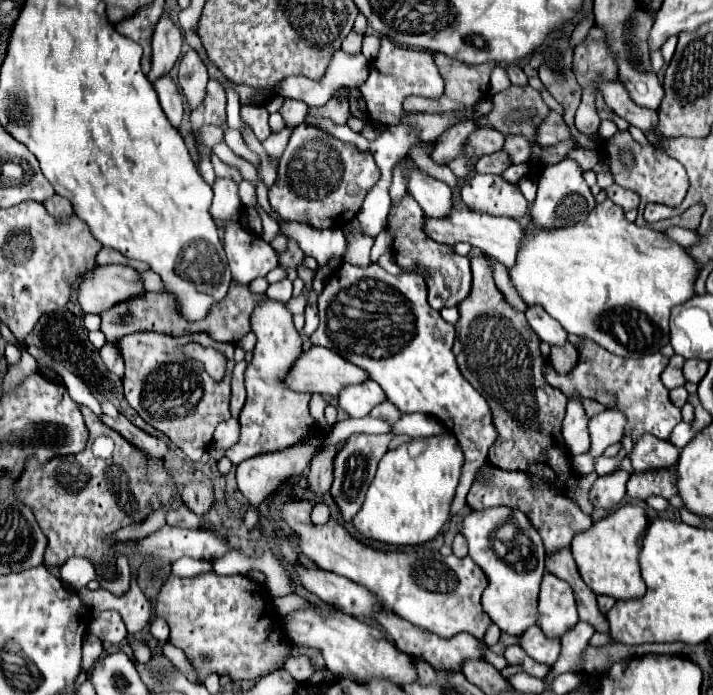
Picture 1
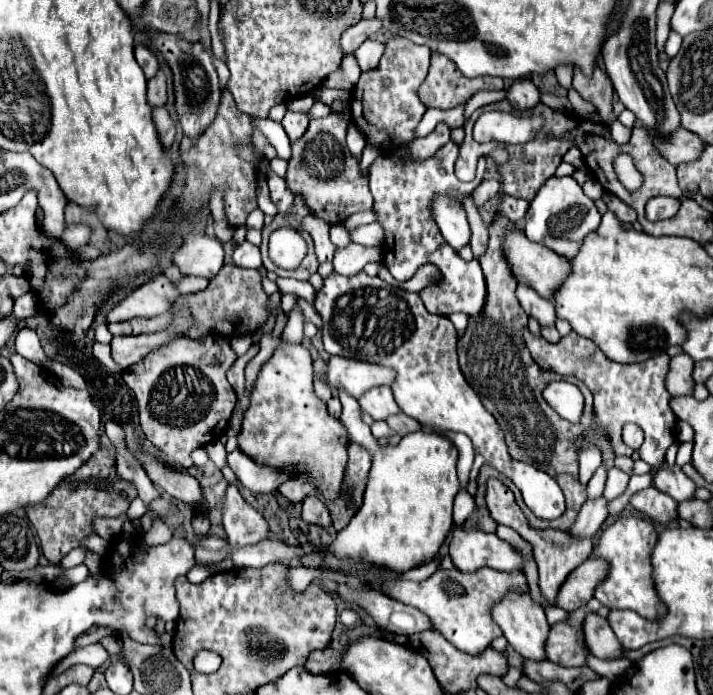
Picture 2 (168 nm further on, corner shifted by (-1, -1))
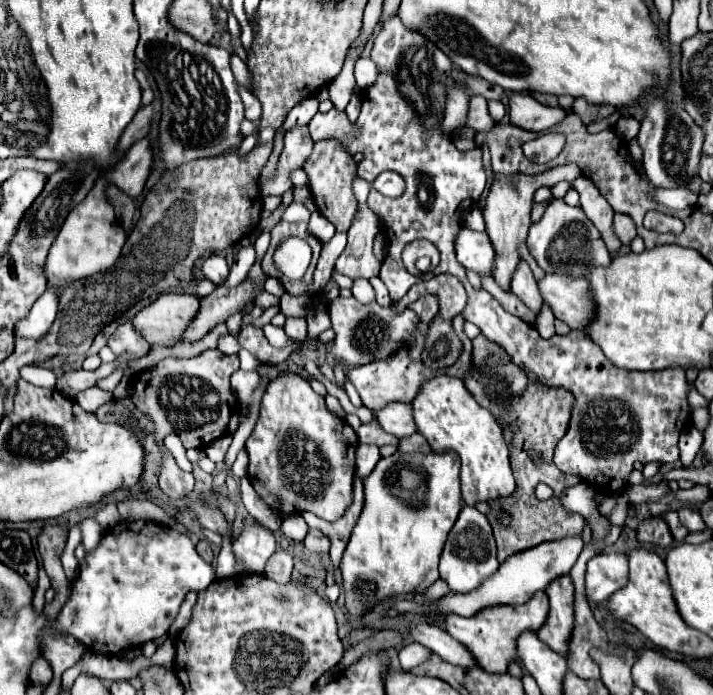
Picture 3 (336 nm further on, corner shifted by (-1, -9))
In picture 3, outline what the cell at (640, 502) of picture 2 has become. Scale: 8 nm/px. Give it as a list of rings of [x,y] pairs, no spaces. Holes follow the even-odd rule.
[[[650,517],[650,519],[644,519],[640,523],[638,541],[668,547],[668,545],[672,545],[674,539],[672,539],[672,533],[670,533],[670,529],[662,517]]]

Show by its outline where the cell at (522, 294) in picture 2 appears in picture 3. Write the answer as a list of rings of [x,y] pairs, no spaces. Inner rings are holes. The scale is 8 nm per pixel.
[[[520,261],[514,277],[512,277],[512,285],[510,285],[512,293],[528,307],[532,309],[536,315],[540,313],[542,309],[542,297],[538,293],[538,287],[536,287],[536,279],[528,267],[526,261]]]

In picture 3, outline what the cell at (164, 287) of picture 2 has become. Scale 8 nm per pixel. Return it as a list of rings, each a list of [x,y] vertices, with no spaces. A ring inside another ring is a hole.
[[[184,291],[162,293],[154,303],[150,303],[148,307],[144,307],[140,313],[134,315],[132,325],[140,333],[144,333],[144,337],[150,341],[150,345],[172,345],[182,335],[186,325],[194,319],[196,311],[198,311],[198,297],[184,293]]]

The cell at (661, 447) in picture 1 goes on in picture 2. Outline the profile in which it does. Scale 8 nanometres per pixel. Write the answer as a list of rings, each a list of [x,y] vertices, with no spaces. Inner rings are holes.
[[[664,463],[658,469],[654,469],[652,475],[654,475],[654,487],[660,489],[662,493],[668,493],[678,503],[694,497],[696,485],[692,479],[688,479],[684,475],[684,471],[680,467],[676,467],[676,465],[670,467],[668,463]]]

